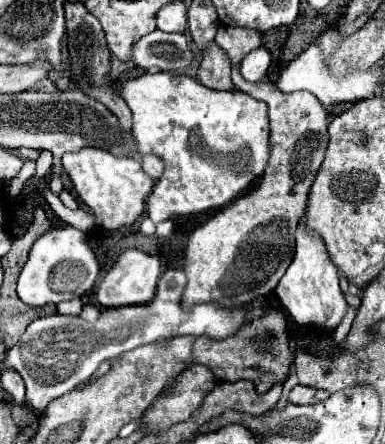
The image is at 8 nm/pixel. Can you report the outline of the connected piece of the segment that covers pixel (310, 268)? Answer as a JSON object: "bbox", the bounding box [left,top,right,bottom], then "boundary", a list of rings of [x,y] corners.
{"bbox":[275,225,349,331],"boundary":[[[305,225],[297,227],[295,257],[287,267],[285,275],[281,277],[275,295],[281,307],[287,311],[287,315],[301,327],[317,327],[323,331],[333,331],[345,319],[349,305],[345,301],[343,291],[339,289],[339,271],[335,265],[331,265],[321,237],[309,233]]]}

